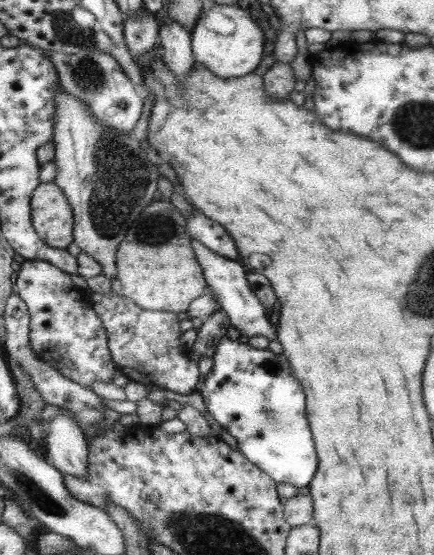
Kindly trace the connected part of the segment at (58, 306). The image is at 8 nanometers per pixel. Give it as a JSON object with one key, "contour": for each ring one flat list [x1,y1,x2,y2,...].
{"contour":[[22,260,16,290,29,316,29,345,39,359,87,389,95,382,111,382,116,366,107,347,106,332,90,307,88,295,74,286,68,273,40,260]]}

